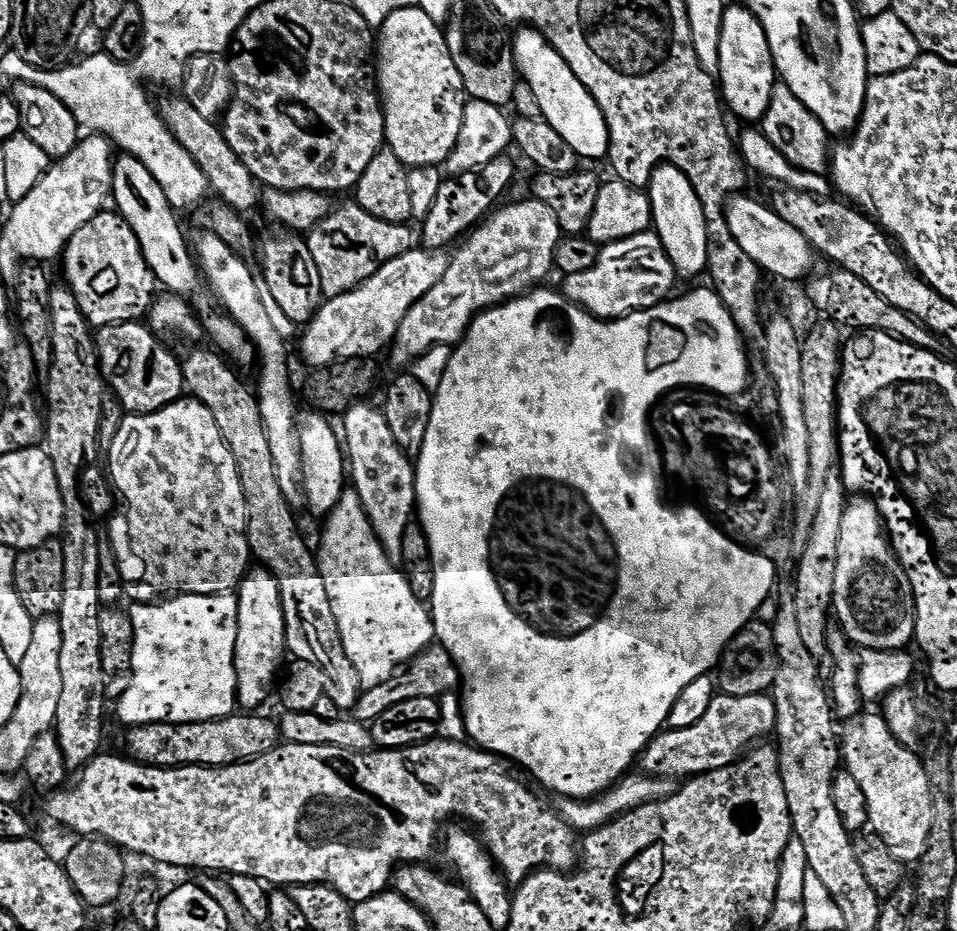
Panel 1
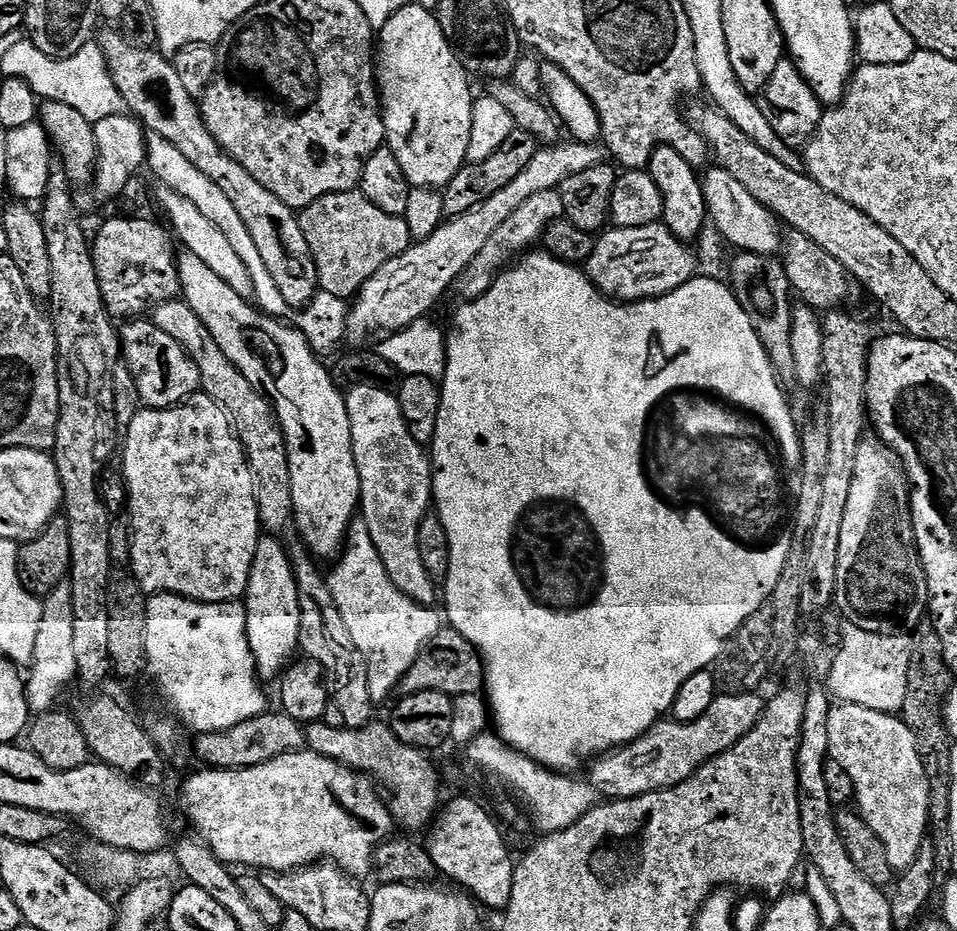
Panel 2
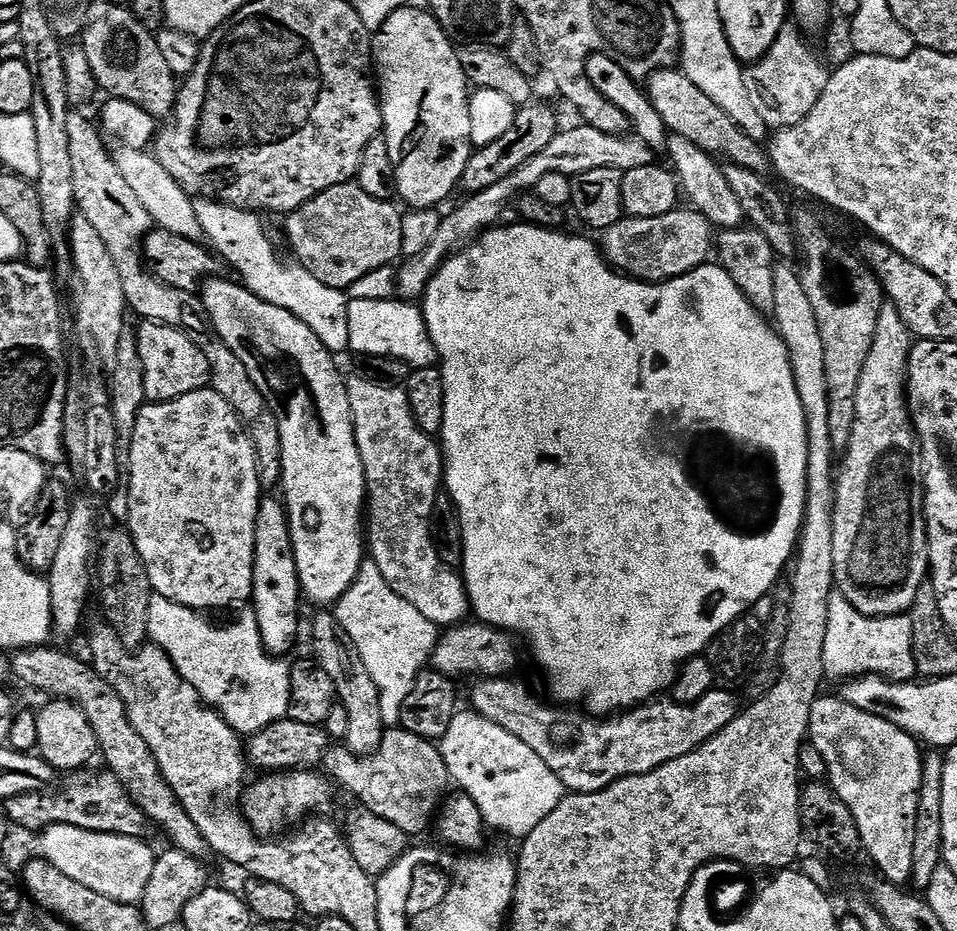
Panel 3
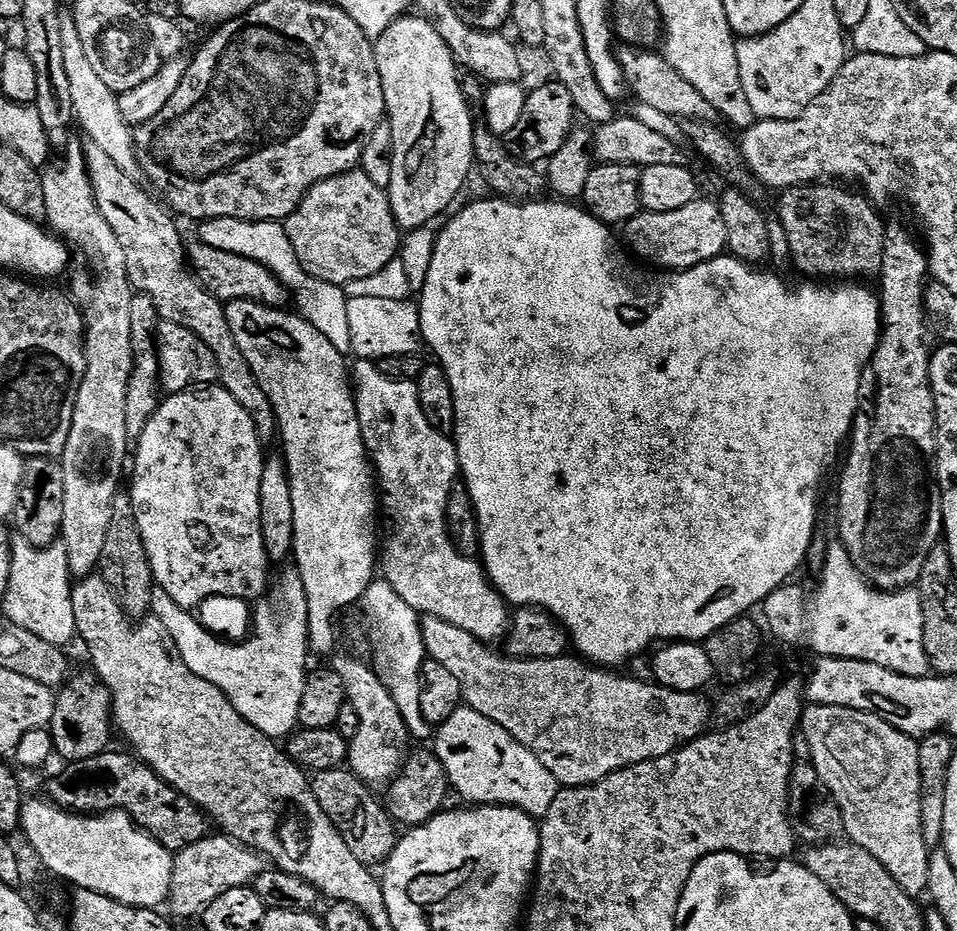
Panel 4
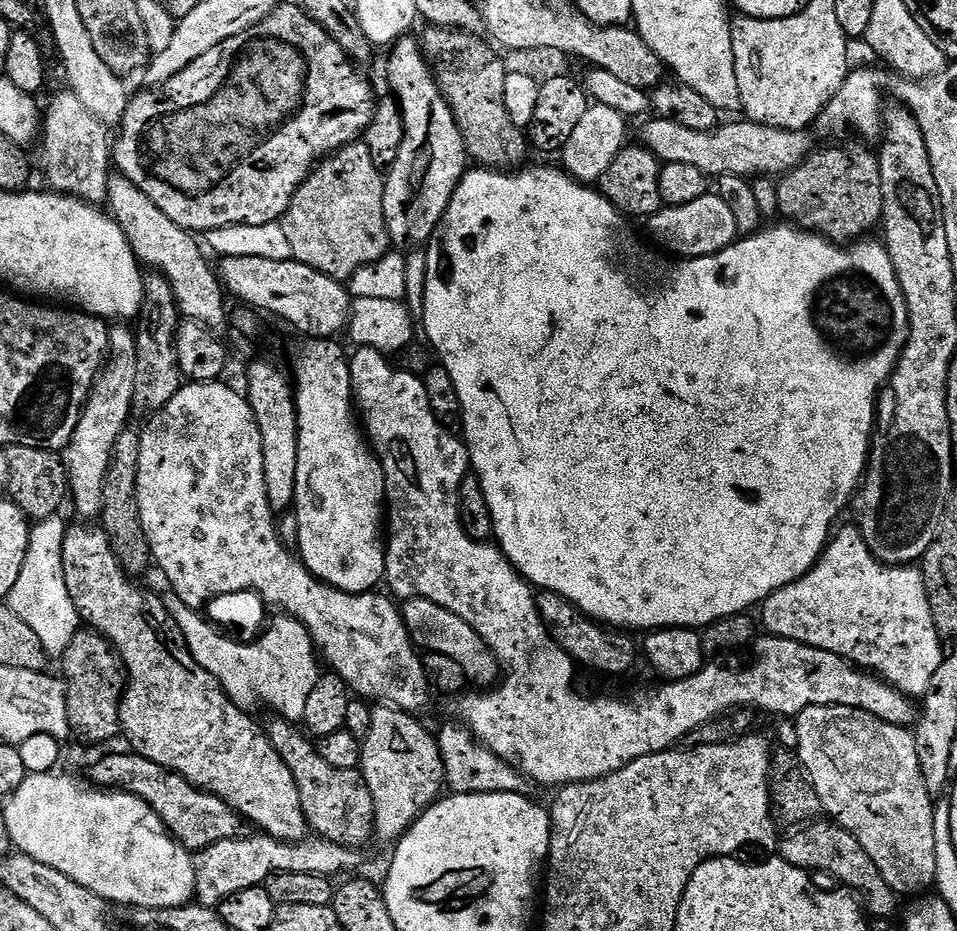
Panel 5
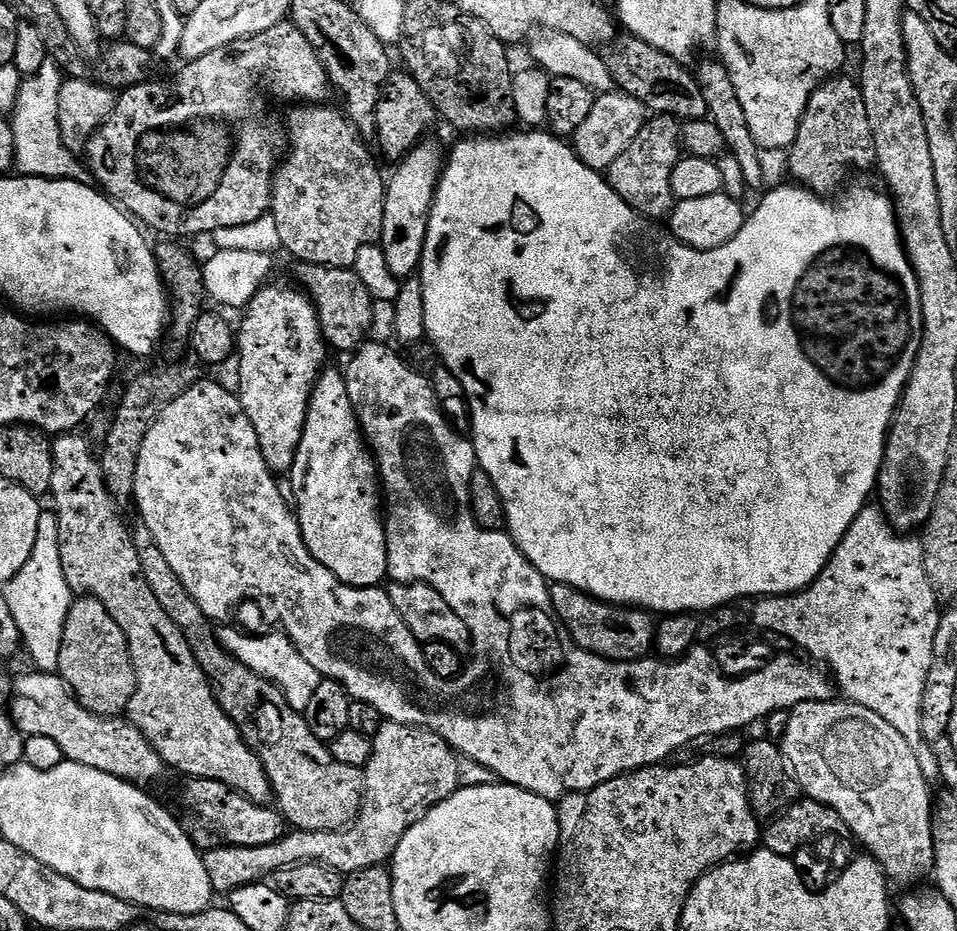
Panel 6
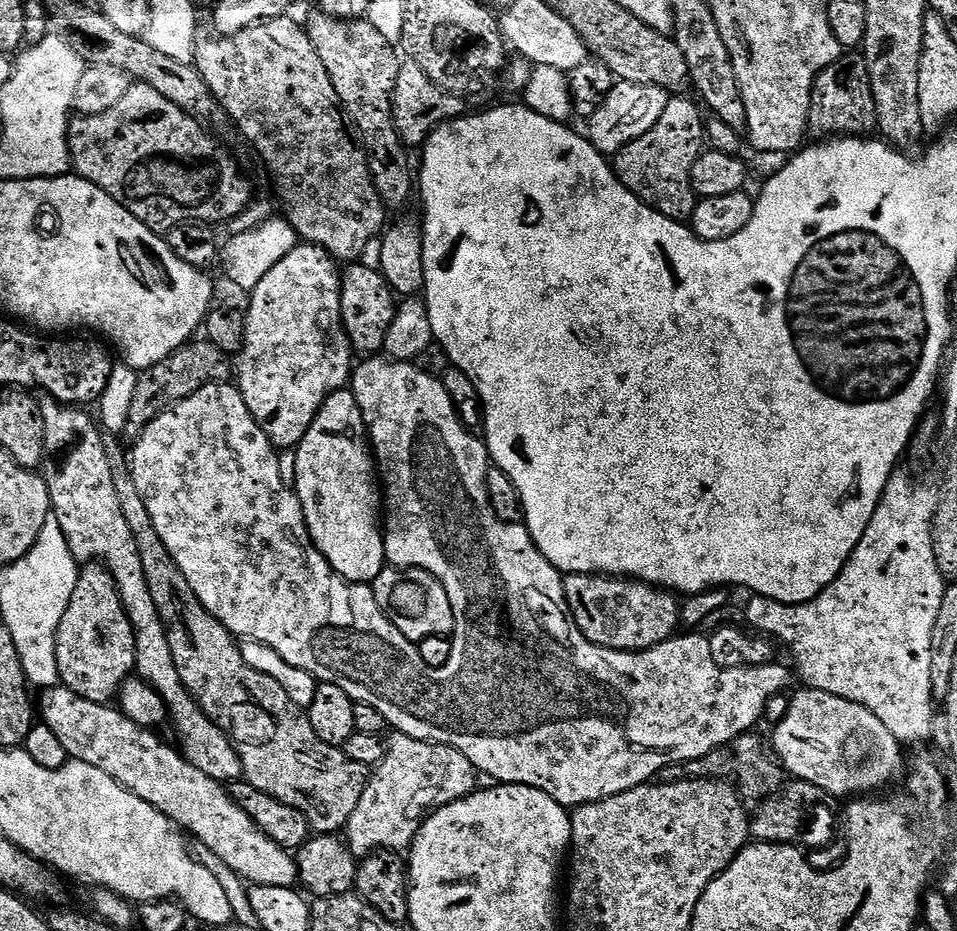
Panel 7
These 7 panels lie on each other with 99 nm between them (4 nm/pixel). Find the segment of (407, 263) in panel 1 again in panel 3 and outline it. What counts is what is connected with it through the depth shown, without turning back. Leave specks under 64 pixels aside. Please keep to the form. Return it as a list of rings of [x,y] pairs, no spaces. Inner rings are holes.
[[[580,122],[577,128],[568,128],[565,132],[564,129],[557,131],[556,137],[552,139],[550,146],[546,146],[546,150],[534,154],[530,162],[514,170],[514,174],[502,178],[502,182],[494,182],[494,186],[486,190],[471,193],[465,204],[458,205],[449,216],[445,215],[441,219],[438,234],[434,237],[432,245],[422,254],[413,256],[404,262],[408,264],[399,265],[400,273],[396,276],[396,284],[400,287],[399,295],[409,302],[419,301],[424,291],[428,289],[432,275],[439,270],[441,264],[461,246],[475,240],[481,232],[487,232],[489,228],[499,225],[503,221],[500,219],[503,218],[504,211],[511,204],[513,207],[517,198],[535,189],[536,184],[542,182],[542,178],[546,178],[546,174],[562,174],[575,178],[586,174],[586,170],[602,170],[603,168],[626,173],[630,170],[638,170],[638,166],[653,163],[653,160],[654,153],[650,145],[635,134],[622,136],[602,134],[602,130],[590,126],[587,122]]]

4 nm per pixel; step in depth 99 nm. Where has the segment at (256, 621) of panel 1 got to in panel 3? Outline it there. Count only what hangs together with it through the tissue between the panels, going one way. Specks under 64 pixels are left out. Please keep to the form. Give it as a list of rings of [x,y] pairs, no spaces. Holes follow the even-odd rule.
[[[268,494],[261,499],[258,518],[254,522],[254,586],[250,608],[256,614],[265,650],[277,658],[282,658],[295,646],[296,635],[300,632],[302,593],[294,562],[288,510],[279,495],[272,495],[276,494]]]

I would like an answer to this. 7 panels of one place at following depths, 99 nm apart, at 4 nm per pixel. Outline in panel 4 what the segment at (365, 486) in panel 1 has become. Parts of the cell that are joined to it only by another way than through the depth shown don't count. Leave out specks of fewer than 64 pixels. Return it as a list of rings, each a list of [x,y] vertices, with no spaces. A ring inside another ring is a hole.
[[[357,359],[355,363],[356,368],[354,364],[350,376],[354,381],[356,413],[364,449],[368,451],[378,481],[378,504],[383,519],[384,516],[388,519],[388,537],[385,540],[383,537],[380,546],[380,572],[383,579],[390,582],[398,596],[421,615],[442,618],[485,642],[503,639],[510,623],[507,601],[492,587],[483,563],[458,554],[446,526],[446,498],[450,498],[450,490],[458,483],[460,476],[453,437],[434,430],[434,426],[426,422],[426,414],[422,414],[418,390],[413,381],[392,380],[382,374],[371,360]]]

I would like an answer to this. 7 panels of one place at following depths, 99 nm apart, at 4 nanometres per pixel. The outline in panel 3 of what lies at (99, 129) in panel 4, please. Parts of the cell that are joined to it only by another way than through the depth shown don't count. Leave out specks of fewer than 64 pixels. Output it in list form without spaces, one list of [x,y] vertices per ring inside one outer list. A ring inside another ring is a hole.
[[[120,146],[117,149],[114,155],[118,170],[122,178],[126,178],[126,182],[133,188],[134,194],[141,199],[142,206],[146,206],[146,214],[150,214],[153,225],[170,230],[182,238],[203,241],[204,231],[198,224],[198,214],[194,212],[196,200],[189,196],[186,190],[182,190],[182,186],[174,182],[174,178],[170,178],[166,166],[159,164],[151,151],[127,146]]]

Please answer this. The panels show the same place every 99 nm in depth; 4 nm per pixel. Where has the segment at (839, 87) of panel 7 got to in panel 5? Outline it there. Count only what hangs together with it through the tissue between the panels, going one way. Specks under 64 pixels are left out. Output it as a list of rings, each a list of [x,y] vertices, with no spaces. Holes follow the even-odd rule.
[[[836,142],[833,148],[820,148],[817,147],[815,150],[809,152],[808,157],[806,157],[801,164],[796,168],[790,169],[789,172],[784,173],[783,176],[779,177],[775,181],[778,196],[778,206],[780,207],[780,216],[783,217],[785,221],[791,222],[795,227],[804,229],[805,232],[814,232],[821,236],[825,236],[827,240],[831,240],[833,244],[838,244],[841,246],[851,245],[853,242],[859,242],[869,234],[881,227],[882,221],[884,219],[884,203],[882,202],[882,174],[880,173],[880,158],[875,151],[872,152],[867,148],[867,143],[856,142],[860,144],[840,144],[844,142]]]

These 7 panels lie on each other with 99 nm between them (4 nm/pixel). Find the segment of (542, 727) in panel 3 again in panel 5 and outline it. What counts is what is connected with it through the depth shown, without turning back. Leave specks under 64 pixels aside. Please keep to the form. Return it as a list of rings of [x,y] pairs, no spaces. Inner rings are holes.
[[[424,597],[403,601],[402,615],[408,636],[417,649],[425,653],[437,652],[446,654],[446,658],[454,658],[454,662],[458,662],[458,666],[462,668],[465,681],[469,685],[476,684],[472,686],[477,689],[488,690],[497,683],[502,672],[500,662],[492,653],[490,646],[475,632],[474,627],[467,625],[462,618]]]

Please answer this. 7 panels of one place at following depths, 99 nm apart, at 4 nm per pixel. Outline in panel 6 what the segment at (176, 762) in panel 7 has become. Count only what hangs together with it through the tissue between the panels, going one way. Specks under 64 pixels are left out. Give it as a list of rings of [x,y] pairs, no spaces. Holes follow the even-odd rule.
[[[32,670],[29,676],[17,675],[10,692],[10,715],[18,730],[25,737],[54,738],[54,742],[62,746],[65,760],[102,770],[137,786],[149,786],[166,772],[164,759],[133,724],[124,718],[99,716],[86,710],[78,703],[72,689],[60,675],[39,670]]]

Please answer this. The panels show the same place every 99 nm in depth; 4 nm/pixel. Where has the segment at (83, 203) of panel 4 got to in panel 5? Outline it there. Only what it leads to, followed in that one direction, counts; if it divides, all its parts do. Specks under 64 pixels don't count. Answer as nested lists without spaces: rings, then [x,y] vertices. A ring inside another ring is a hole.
[[[63,91],[49,102],[48,112],[46,108],[42,118],[42,144],[44,142],[44,156],[48,159],[44,164],[47,187],[53,192],[77,196],[88,204],[103,205],[108,198],[108,178],[114,168],[109,125],[90,114],[78,94]],[[116,326],[109,331],[109,353],[107,361],[96,379],[92,393],[84,404],[74,430],[72,440],[66,449],[68,465],[68,491],[79,516],[84,520],[97,519],[101,512],[102,490],[106,486],[106,474],[114,454],[114,442],[118,434],[129,427],[128,416],[133,415],[134,381],[138,374],[138,354],[136,353],[136,334],[131,327]]]

